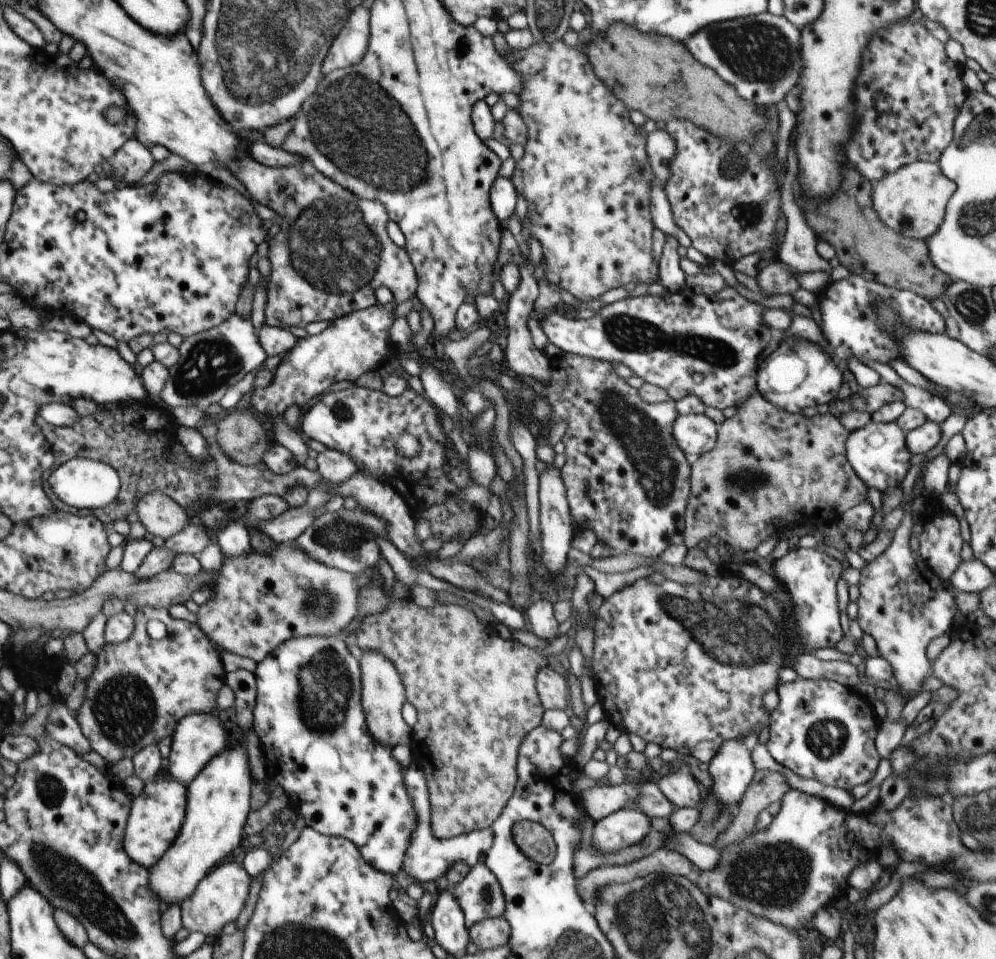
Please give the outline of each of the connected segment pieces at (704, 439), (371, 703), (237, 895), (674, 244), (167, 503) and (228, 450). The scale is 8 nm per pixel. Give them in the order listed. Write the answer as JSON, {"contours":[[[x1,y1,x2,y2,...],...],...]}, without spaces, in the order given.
{"contours":[[[704,413,678,414,673,425,673,436,677,446,692,460,714,449,717,428,717,424]],[[364,651,359,666,361,677,357,682,361,688,361,704,372,737,377,742,392,747,410,745,410,734,413,730,402,718,401,711,407,701,401,675,396,666,377,651]],[[226,862,210,872,210,875,202,880,190,898,182,901,181,924,190,932,203,933,207,938,220,934,225,924,236,921,244,909,246,900,249,897,251,877,241,864]],[[667,236,662,258,660,258,659,281,666,289,666,292,678,293,680,289,686,287,685,273,679,266,681,257,677,252,680,245,672,236]],[[161,491,147,493,137,503,135,519,146,528,152,538,160,537,164,541,175,536,188,524,188,514,181,504]],[[234,410,217,428,217,444,221,450,244,467,254,467,270,448,264,426,252,412]]]}

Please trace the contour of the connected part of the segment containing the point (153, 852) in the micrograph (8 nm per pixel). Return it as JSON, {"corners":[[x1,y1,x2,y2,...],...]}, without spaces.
{"corners":[[158,780,145,784,142,795,132,799,132,813,125,831,124,848,139,866,152,869,175,844,185,820,188,805,187,785,174,780]]}

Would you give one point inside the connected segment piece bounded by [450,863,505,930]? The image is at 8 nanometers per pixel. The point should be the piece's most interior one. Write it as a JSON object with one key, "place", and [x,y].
{"place":[480,895]}

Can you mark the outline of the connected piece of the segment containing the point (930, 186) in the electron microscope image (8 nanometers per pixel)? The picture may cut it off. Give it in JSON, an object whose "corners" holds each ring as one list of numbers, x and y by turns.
{"corners":[[917,161,902,166,873,186,873,208,881,222,897,234,927,242,943,224,945,209,957,185,948,179,937,163]]}

